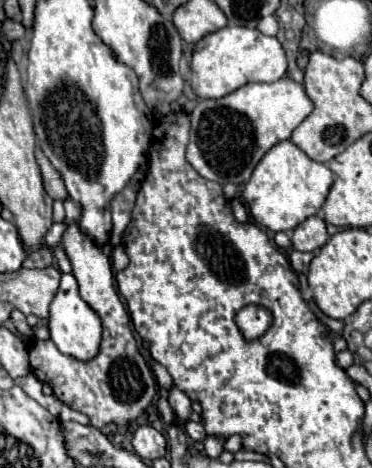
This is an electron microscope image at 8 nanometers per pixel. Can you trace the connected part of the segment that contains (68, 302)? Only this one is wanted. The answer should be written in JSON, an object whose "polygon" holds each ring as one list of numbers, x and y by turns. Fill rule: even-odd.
{"polygon":[[63,274,59,292,55,300,51,302,51,316,49,316,49,330,51,330,51,340,59,348,59,352,75,358,75,360,93,360,99,354,99,344,101,344,101,318,99,314,79,296,79,286,73,274]]}

